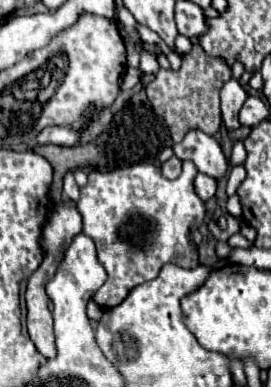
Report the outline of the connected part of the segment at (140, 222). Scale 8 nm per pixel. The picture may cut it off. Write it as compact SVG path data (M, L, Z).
M147 161L121 169L105 172L92 169L89 172L89 183L81 189L83 197L79 197L76 205L83 217L83 233L95 241L97 259L107 271L107 281L93 295L93 301L97 305L105 309L117 307L133 287L155 279L161 267L167 263L179 265L183 269L195 269L199 265L197 247L191 239L191 231L203 223L205 205L193 191L193 175L197 175L197 167L193 167L193 163L189 161L183 161L183 173L173 181L163 177L158 165Z

